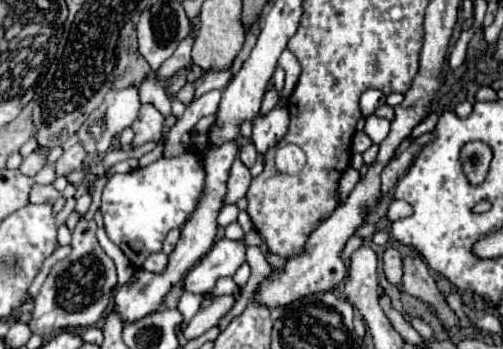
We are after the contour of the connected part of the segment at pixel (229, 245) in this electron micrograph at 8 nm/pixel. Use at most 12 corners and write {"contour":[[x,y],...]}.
{"contour":[[218,239],[184,277],[206,293],[246,261],[244,239]]}

